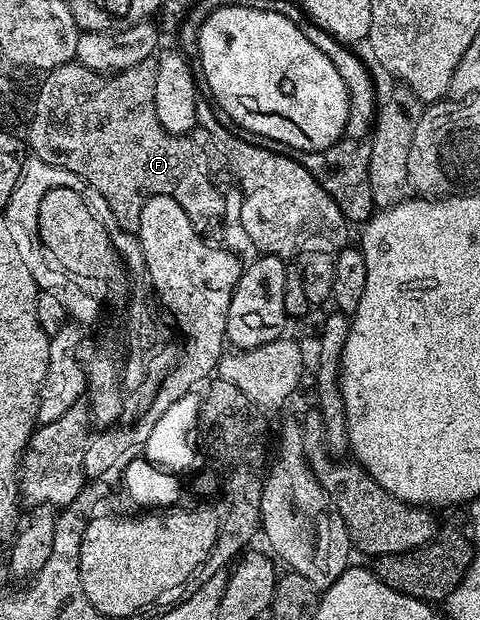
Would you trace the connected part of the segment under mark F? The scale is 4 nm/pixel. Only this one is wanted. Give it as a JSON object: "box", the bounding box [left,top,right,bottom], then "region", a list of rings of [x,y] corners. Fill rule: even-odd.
{"box":[27,59,225,234],"region":[[[150,59],[140,61],[131,67],[121,70],[120,73],[114,73],[105,76],[95,71],[91,71],[86,65],[78,65],[76,60],[68,61],[65,65],[60,65],[54,69],[48,70],[44,74],[45,77],[41,81],[41,86],[37,89],[37,98],[33,101],[33,118],[29,121],[29,141],[27,137],[27,145],[31,148],[32,156],[37,157],[43,163],[59,167],[63,171],[71,171],[75,175],[79,175],[91,187],[95,187],[95,191],[99,191],[99,195],[103,195],[103,199],[107,199],[107,207],[111,214],[114,215],[119,227],[128,233],[136,234],[139,227],[139,211],[143,211],[143,203],[147,203],[147,199],[151,199],[155,195],[167,195],[171,199],[175,199],[175,203],[179,203],[179,207],[183,207],[183,211],[187,211],[187,219],[191,219],[191,223],[196,225],[198,230],[205,231],[208,225],[213,225],[222,220],[225,215],[225,193],[219,188],[218,183],[209,176],[208,170],[202,161],[200,151],[195,147],[192,136],[186,135],[176,137],[173,133],[168,133],[159,123],[159,115],[155,115],[155,71],[157,70],[156,60]]]}

